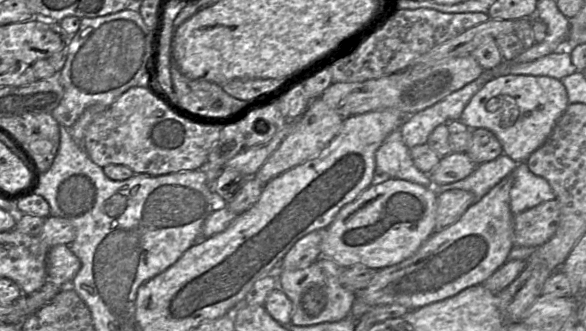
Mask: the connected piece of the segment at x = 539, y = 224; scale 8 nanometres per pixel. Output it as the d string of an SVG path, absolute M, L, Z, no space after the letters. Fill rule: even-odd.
M554 199L514 216L514 245L538 247L555 234L560 220L560 204Z

